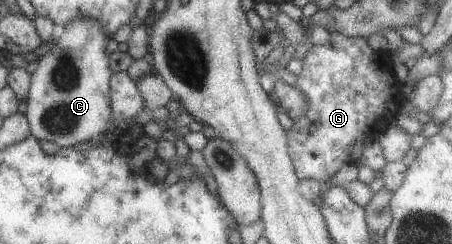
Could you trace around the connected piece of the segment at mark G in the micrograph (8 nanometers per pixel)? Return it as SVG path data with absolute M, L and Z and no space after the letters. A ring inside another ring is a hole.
M329 31L329 40L325 44L316 44L307 52L307 56L303 57L304 68L297 75L296 86L302 93L304 93L307 99L307 111L296 118L292 122L292 127L285 131L287 137L287 149L292 160L294 171L296 172L297 178L301 179L313 179L320 185L326 180L332 179L336 172L346 163L356 163L360 160L362 150L366 147L366 143L372 143L374 139L379 139L379 135L387 130L387 127L392 125L391 122L394 120L399 108L401 101L402 86L403 84L397 81L393 75L393 62L390 58L390 54L386 50L372 50L368 44L368 39L364 36L349 36L337 31Z

